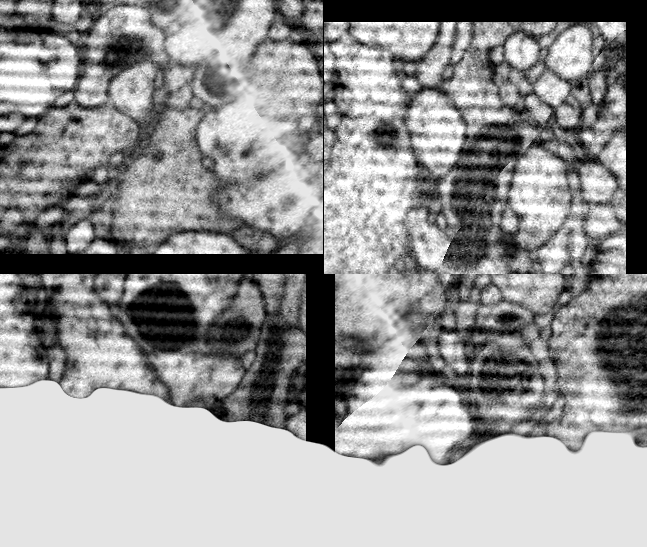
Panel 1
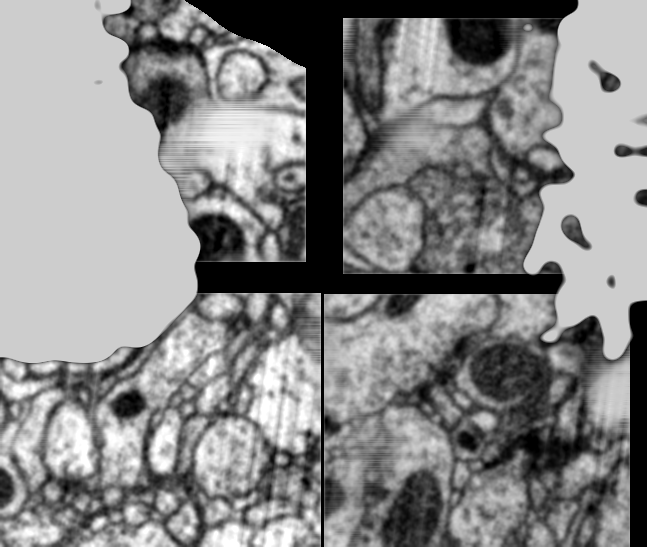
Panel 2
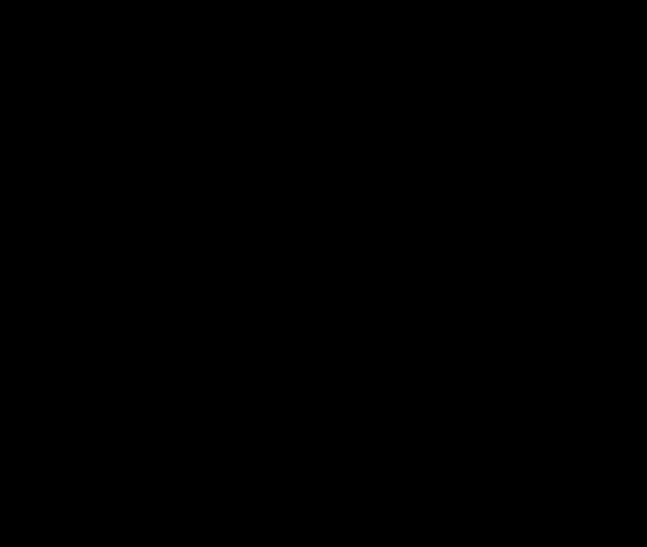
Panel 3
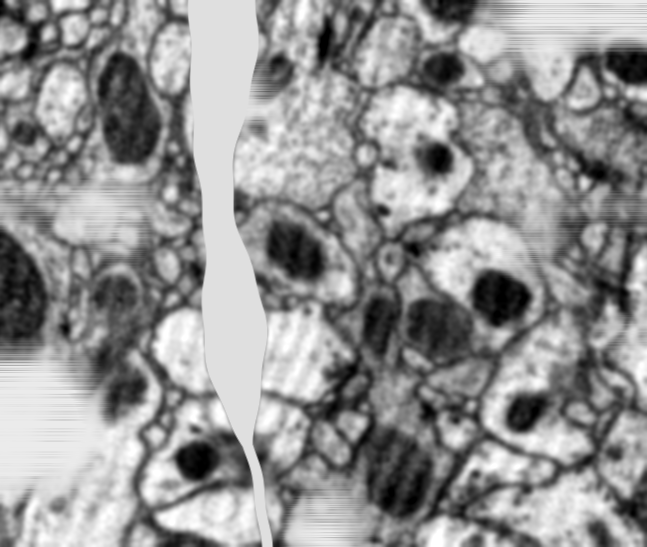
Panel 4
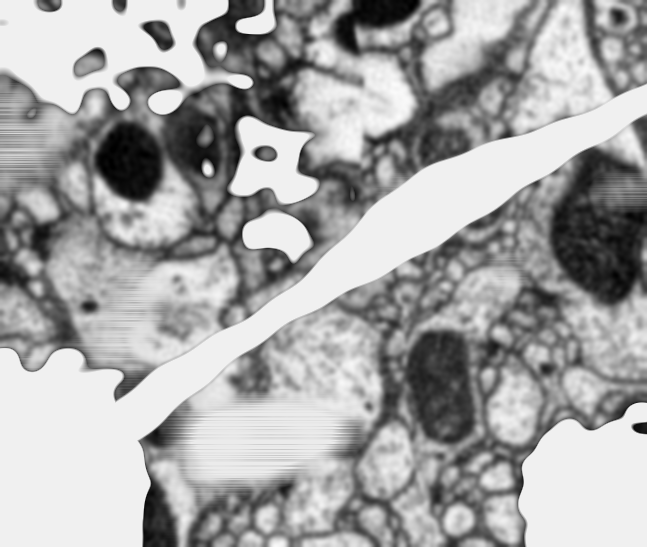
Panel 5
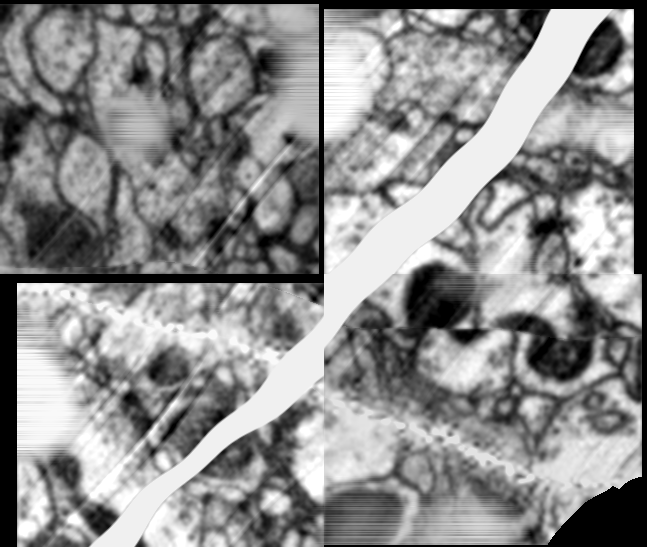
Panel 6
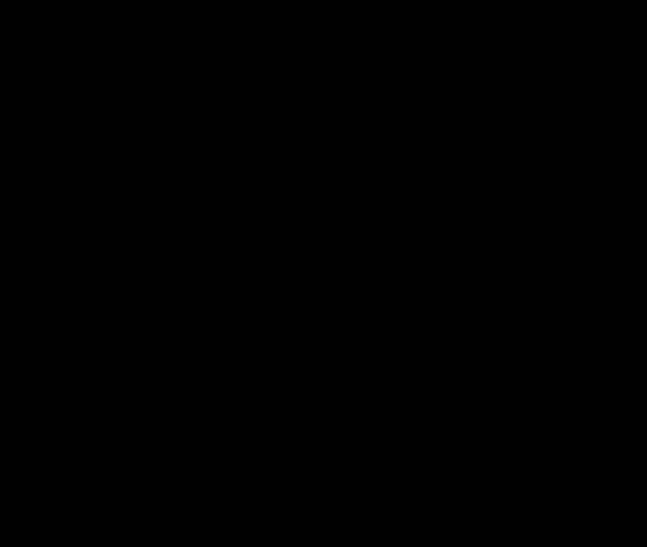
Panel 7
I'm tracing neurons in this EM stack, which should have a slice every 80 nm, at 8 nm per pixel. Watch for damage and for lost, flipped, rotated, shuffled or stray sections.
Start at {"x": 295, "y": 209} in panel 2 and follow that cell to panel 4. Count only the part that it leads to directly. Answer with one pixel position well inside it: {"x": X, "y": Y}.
{"x": 628, "y": 447}

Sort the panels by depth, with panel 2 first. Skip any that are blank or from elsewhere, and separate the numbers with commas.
2, 6, 1, 5, 4

